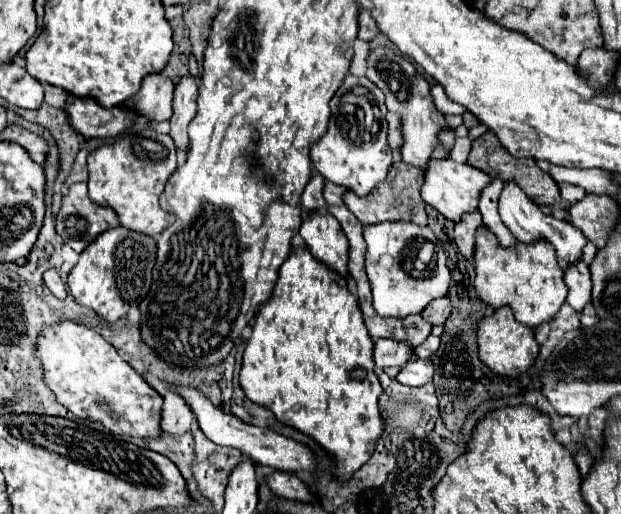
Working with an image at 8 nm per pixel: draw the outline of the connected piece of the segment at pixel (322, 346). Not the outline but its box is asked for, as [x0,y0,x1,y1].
[240,211,384,483]

